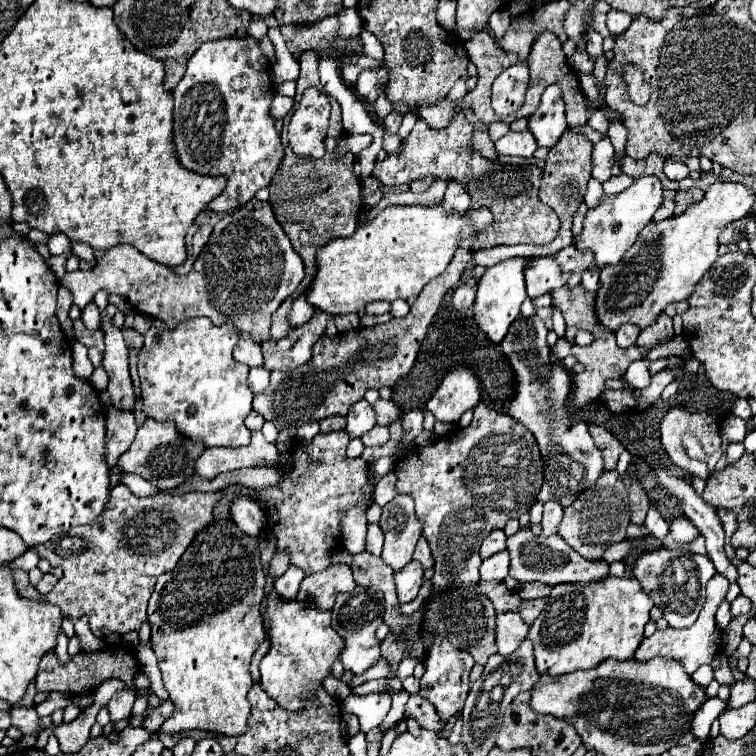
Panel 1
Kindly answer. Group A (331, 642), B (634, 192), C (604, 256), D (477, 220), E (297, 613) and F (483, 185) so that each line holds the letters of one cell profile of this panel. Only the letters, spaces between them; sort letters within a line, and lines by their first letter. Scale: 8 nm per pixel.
A E
B C
D
F

